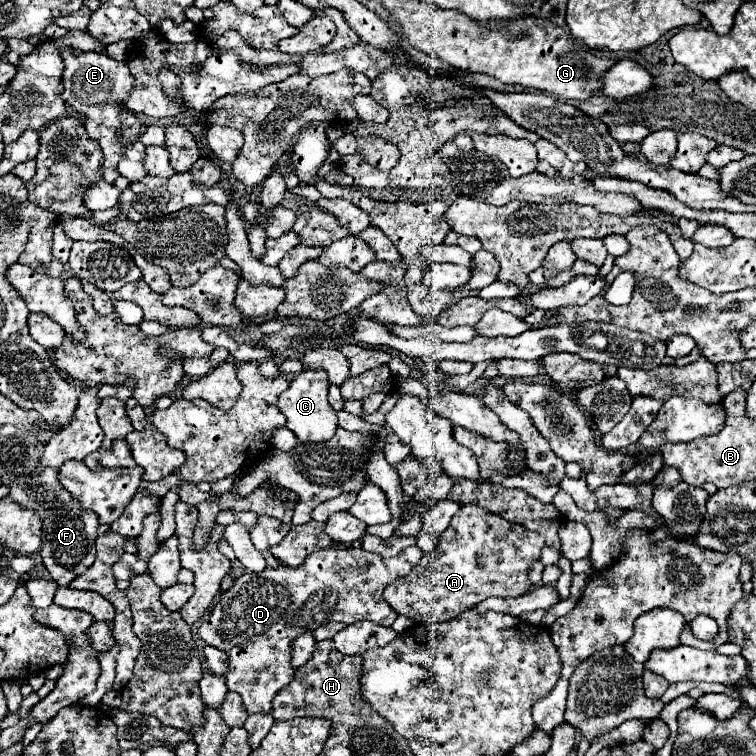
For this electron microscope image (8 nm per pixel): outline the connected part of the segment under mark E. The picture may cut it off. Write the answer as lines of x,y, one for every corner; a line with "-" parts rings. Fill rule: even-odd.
63,48
63,60
65,60
63,98
67,106
71,106
77,114
85,116
83,124
89,138
97,140
105,154
103,178
105,182
113,184
119,178
117,164
121,160
121,152
127,148
127,144
133,144
133,140
139,140
139,134
145,132
147,128
147,124
143,124
143,120
137,114
129,112
123,102
123,98
129,96
129,92
133,90
133,74
129,72
129,66
125,62
117,62
111,56
97,54
97,52
81,52
81,50
-
117,130
123,130
119,138
115,136

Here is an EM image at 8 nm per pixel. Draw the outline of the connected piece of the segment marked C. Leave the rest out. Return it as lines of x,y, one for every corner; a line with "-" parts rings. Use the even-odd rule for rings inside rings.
303,370
297,378
289,384
289,388
279,396
279,408
287,418
287,428
293,430
297,442
325,442
333,438
337,430
337,412
327,402
327,388
329,380
325,370

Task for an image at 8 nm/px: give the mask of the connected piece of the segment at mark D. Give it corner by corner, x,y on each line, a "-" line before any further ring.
417,546
405,548
393,558
381,558
361,548
325,548
313,552
297,566
265,568
263,572
245,572
233,586
217,596
213,610
207,614
197,634
229,656
229,668
223,678
229,690
235,690
249,714
269,712
273,696
293,680
291,644
305,630
315,630
327,622
353,624
371,620
391,626
397,612
383,600
383,588
411,572
421,560

